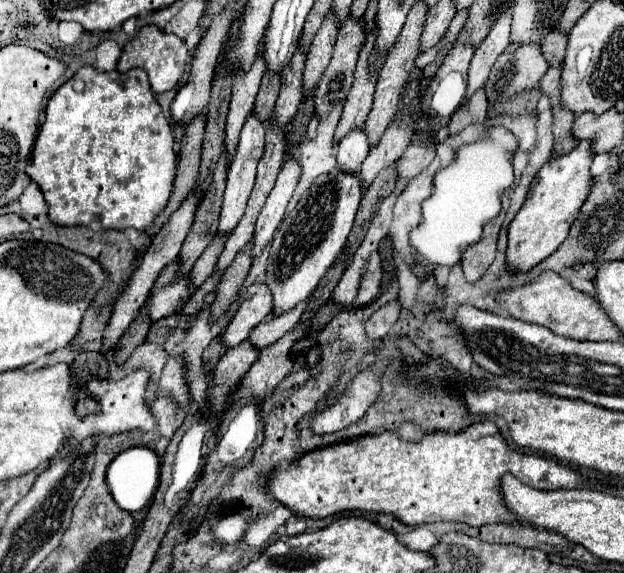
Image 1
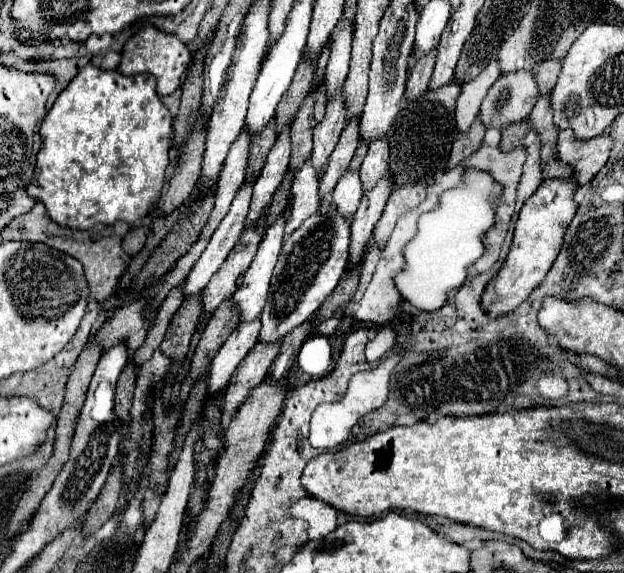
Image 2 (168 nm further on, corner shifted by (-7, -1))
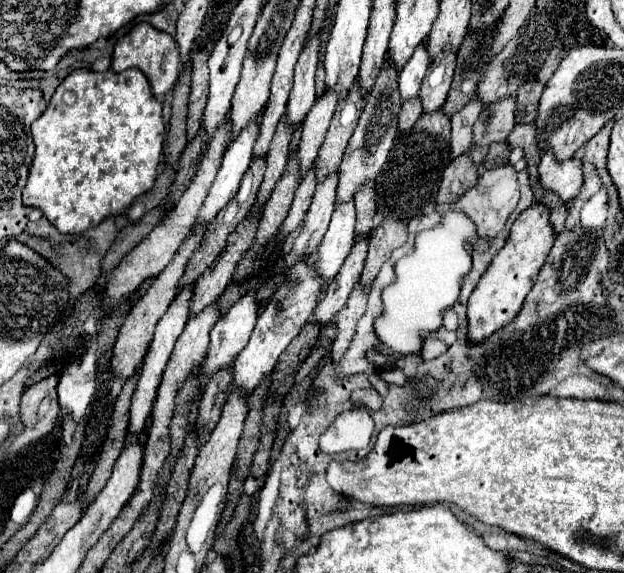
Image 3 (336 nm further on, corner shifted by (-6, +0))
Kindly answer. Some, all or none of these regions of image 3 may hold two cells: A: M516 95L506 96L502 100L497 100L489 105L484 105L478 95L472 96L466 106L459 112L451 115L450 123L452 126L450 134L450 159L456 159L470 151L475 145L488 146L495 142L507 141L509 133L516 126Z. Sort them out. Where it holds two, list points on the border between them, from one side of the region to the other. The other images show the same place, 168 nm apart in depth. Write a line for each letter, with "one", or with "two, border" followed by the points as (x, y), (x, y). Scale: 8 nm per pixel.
A: two, border (484, 105), (471, 128), (474, 145)

